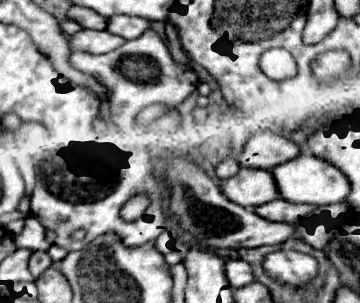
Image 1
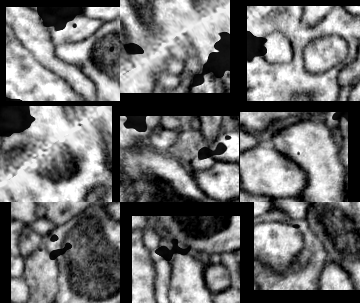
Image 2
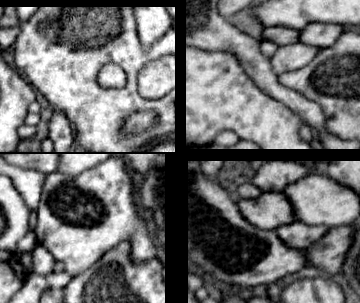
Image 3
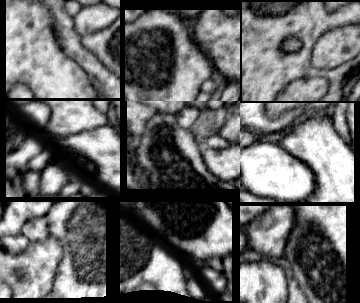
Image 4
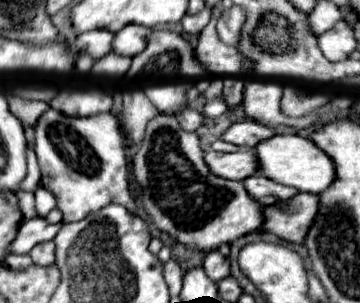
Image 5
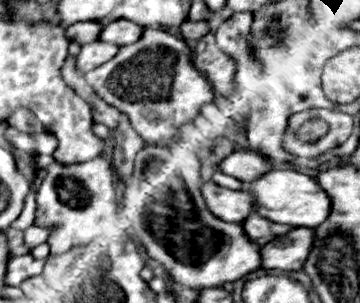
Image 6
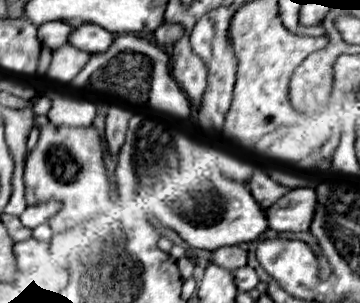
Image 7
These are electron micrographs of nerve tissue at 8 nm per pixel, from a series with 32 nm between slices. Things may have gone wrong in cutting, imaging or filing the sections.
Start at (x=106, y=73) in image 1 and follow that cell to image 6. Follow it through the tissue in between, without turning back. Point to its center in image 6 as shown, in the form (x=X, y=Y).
(x=154, y=81)

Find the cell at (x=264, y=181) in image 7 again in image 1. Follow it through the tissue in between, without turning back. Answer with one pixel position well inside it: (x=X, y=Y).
(x=278, y=211)

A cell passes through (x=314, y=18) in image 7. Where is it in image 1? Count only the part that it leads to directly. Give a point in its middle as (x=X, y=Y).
(x=323, y=16)

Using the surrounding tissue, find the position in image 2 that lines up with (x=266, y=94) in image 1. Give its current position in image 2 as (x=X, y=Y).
(x=261, y=77)

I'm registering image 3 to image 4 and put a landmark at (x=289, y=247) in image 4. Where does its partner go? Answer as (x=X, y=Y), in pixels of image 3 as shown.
(x=343, y=265)

